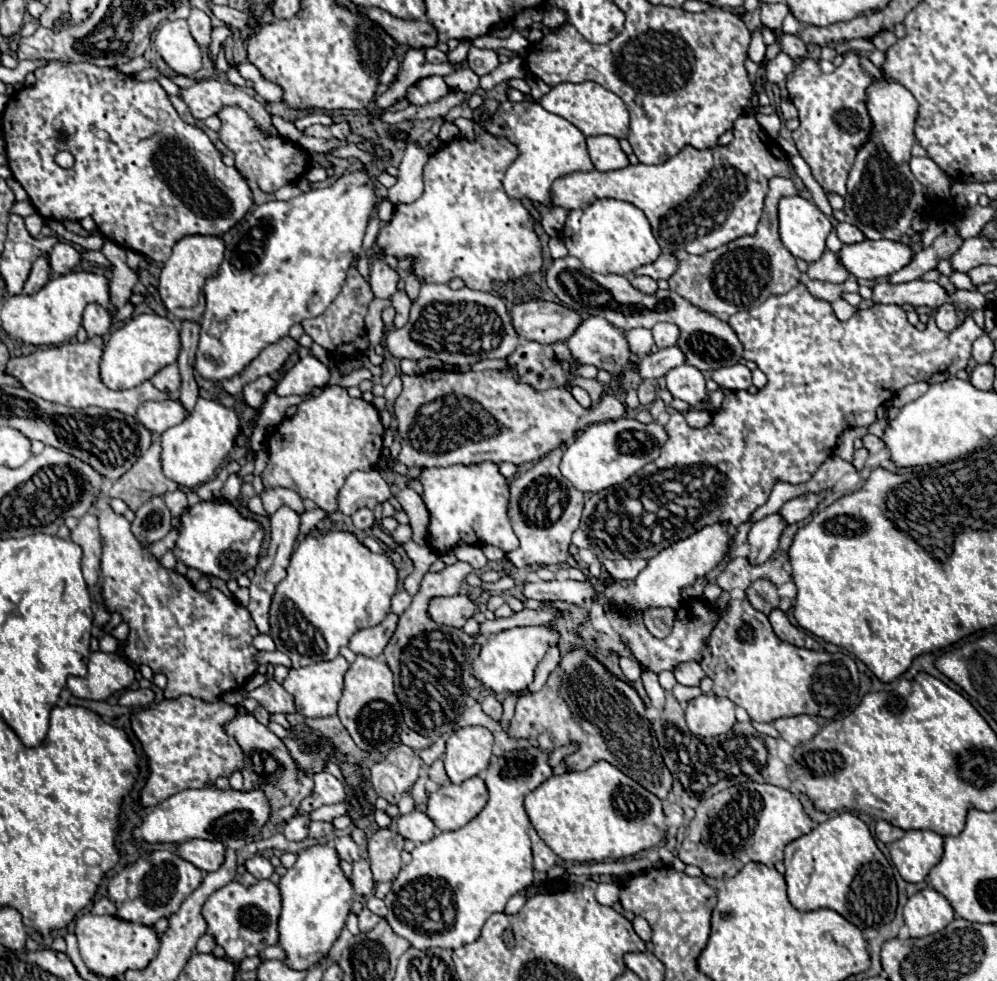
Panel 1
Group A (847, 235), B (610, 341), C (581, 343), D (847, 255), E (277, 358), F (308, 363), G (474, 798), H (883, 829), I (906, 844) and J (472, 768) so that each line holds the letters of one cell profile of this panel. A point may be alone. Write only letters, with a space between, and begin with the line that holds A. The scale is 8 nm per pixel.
A
B C
D
E
F
G
H
I
J

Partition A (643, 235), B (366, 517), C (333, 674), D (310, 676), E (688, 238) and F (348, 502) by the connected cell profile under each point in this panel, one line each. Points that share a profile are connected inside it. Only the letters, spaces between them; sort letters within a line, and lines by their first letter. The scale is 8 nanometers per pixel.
A
B
C D
E
F

